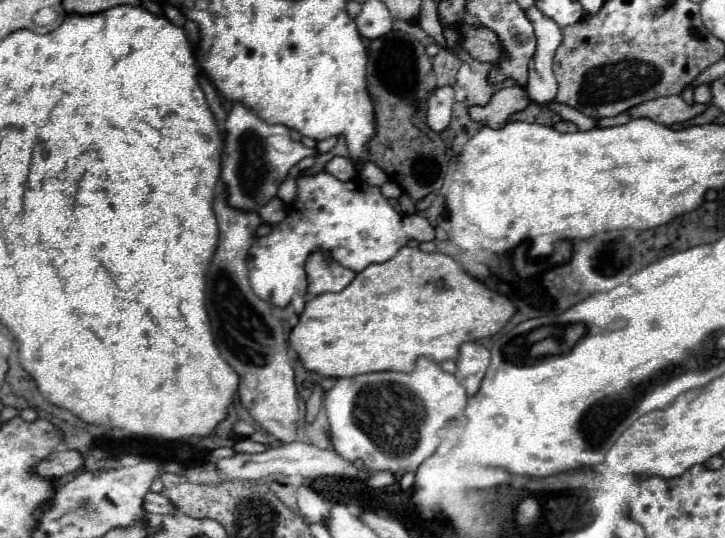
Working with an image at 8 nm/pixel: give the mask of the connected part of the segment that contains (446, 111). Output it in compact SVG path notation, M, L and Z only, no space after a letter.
M452 85L438 87L438 89L434 89L434 93L430 93L430 97L426 101L426 105L428 105L426 123L432 131L440 133L448 127L450 115L452 115L452 103L454 103L454 87Z

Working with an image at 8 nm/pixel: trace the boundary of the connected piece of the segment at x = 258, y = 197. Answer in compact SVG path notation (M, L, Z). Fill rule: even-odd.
M234 103L226 119L226 161L222 163L220 181L228 187L228 203L242 211L258 211L268 199L276 195L278 185L286 177L288 169L304 157L316 157L316 149L308 149L302 143L290 139L290 129L284 125L268 125L242 103ZM282 135L282 145L268 145L268 137Z

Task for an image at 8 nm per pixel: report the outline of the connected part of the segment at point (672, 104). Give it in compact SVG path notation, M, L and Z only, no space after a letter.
M670 95L670 97L660 97L654 101L646 101L642 105L636 105L634 109L628 109L626 113L618 117L604 117L602 121L596 121L598 127L612 127L612 125L622 125L638 117L652 119L662 125L672 125L672 123L684 123L692 119L694 115L702 113L706 107L704 105L686 105L680 95Z

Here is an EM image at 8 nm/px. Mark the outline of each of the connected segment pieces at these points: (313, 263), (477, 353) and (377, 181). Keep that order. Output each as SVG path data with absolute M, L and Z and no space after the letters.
M316 251L306 261L306 273L308 273L308 293L310 295L322 295L330 291L342 291L346 289L352 279L356 277L354 271L338 265L336 261L328 259L324 253Z
M480 343L460 345L460 355L456 359L454 375L464 385L468 397L474 397L474 393L478 393L478 385L482 383L488 365L490 365L490 351L486 347L482 347Z
M364 161L362 169L360 169L360 179L366 181L368 185L378 185L380 187L388 181L388 175L378 165L374 165L372 161Z

